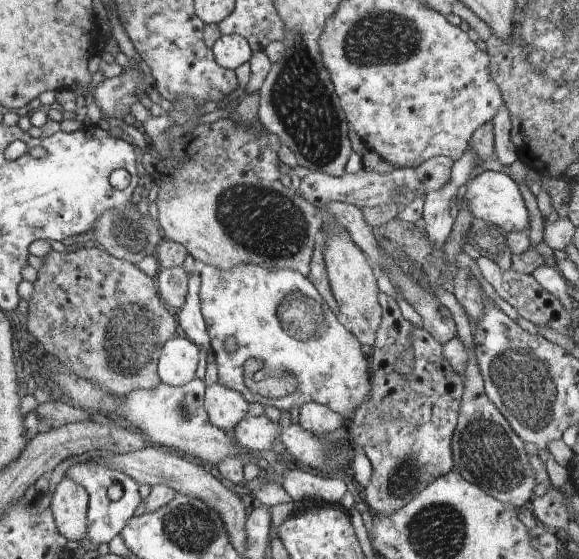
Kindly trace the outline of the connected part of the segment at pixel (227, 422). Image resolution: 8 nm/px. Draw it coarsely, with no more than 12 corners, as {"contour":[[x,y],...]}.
{"contour":[[218,382],[205,388],[209,421],[227,434],[248,415],[243,394]]}

